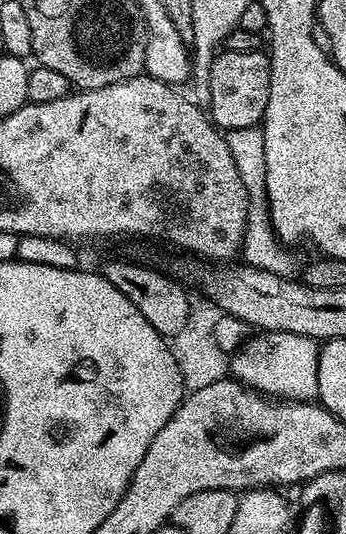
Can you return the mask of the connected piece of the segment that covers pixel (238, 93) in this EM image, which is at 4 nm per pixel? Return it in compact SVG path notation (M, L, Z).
M219 51L209 61L211 68L211 104L208 115L219 129L252 128L261 125L266 115L270 93L270 58L265 51L227 52Z

